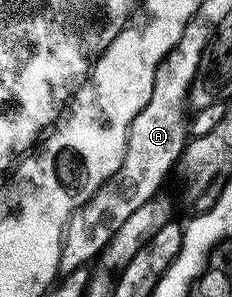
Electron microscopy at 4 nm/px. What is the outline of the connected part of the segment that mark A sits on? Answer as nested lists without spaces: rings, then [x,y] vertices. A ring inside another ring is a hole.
[[[185,21],[178,44],[174,44],[172,51],[160,61],[146,108],[142,108],[142,112],[138,112],[138,116],[134,116],[134,120],[128,125],[128,143],[122,168],[118,168],[118,172],[114,172],[114,176],[110,176],[110,180],[106,180],[106,184],[96,190],[95,196],[74,211],[64,227],[64,240],[60,244],[61,275],[73,274],[99,258],[114,232],[122,228],[125,220],[137,208],[142,208],[146,200],[161,193],[160,185],[175,171],[176,163],[180,161],[180,155],[189,141],[190,133],[188,134],[188,126],[184,123],[184,105],[189,105],[192,81],[206,57],[204,49],[215,36],[216,32],[206,30],[202,34],[190,34],[190,23]]]

